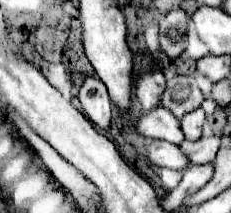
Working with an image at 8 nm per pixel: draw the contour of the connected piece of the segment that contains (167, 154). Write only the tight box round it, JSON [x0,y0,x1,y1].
[147,139,187,171]

